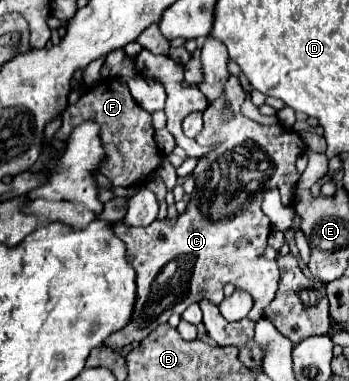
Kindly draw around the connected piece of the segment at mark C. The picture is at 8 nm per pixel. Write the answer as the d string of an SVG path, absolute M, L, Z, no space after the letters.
M235 76L225 86L225 100L235 110L231 122L221 122L219 110L223 108L223 100L211 102L203 112L205 128L195 140L201 146L213 146L213 150L201 156L193 170L195 190L191 192L187 210L175 220L157 218L147 228L133 228L123 220L111 224L113 234L127 246L127 262L135 268L137 298L131 324L111 334L103 342L105 346L119 350L143 340L143 336L167 322L171 314L183 314L203 292L213 304L219 304L223 300L223 286L229 282L237 290L251 294L253 308L249 320L253 322L263 316L263 308L277 292L279 268L275 262L261 258L271 232L271 222L263 214L261 202L265 192L277 188L281 202L291 204L293 186L299 180L295 160L305 152L305 144L297 132L289 132L279 124L261 126L241 116L239 108L245 94Z

